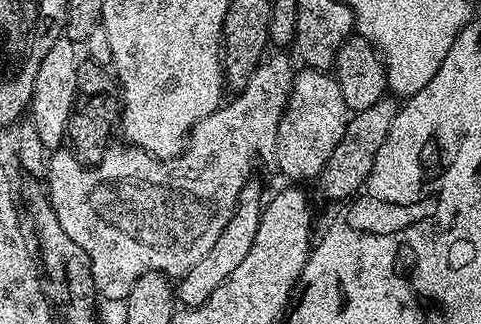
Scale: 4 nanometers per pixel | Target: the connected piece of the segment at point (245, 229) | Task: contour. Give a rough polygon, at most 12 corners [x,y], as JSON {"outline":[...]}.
{"outline":[[250,179],[215,247],[180,278],[182,306],[196,307],[243,263],[255,243],[261,185]]}

